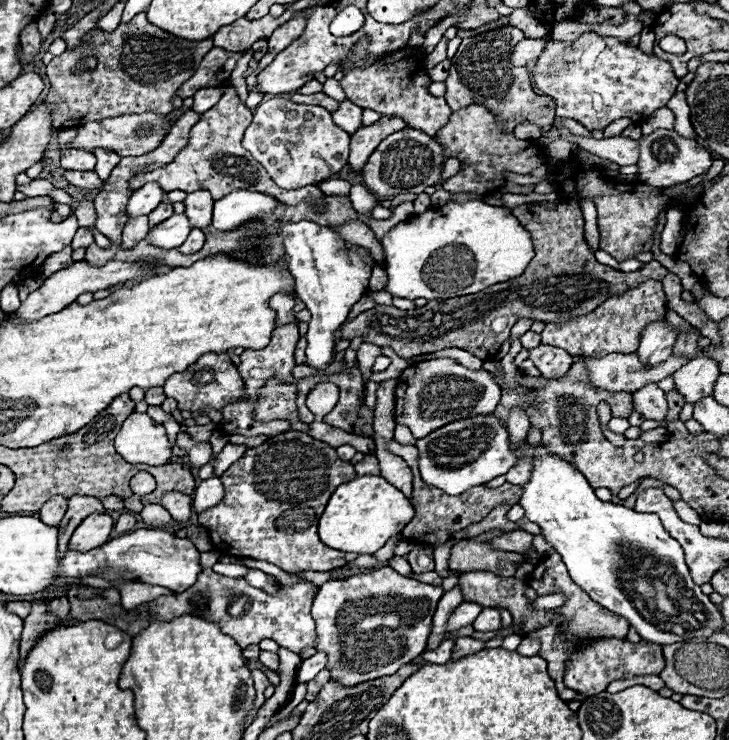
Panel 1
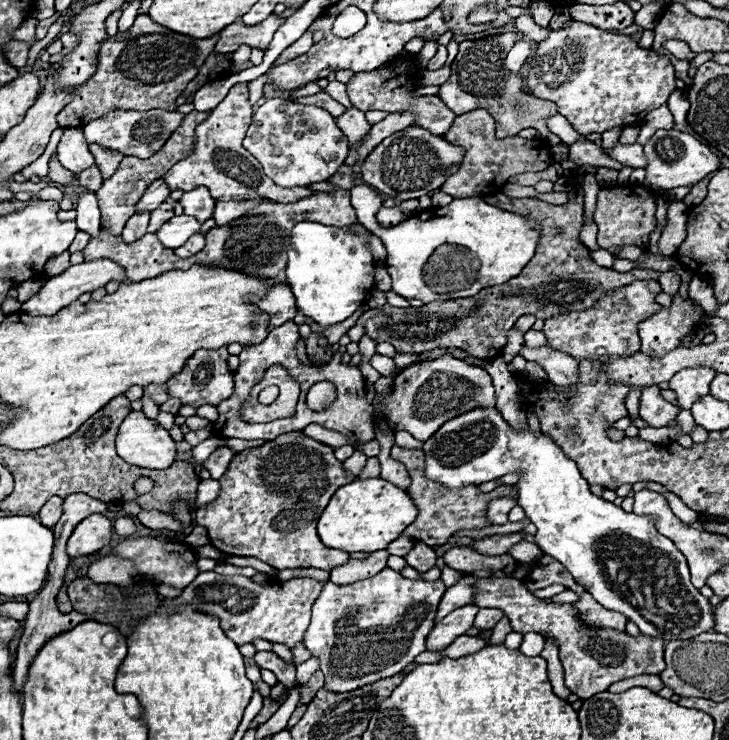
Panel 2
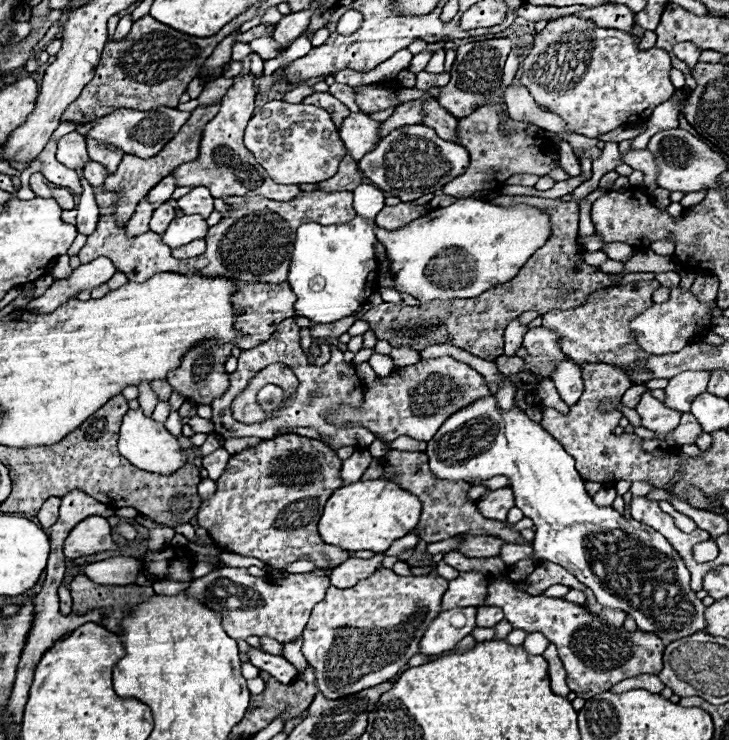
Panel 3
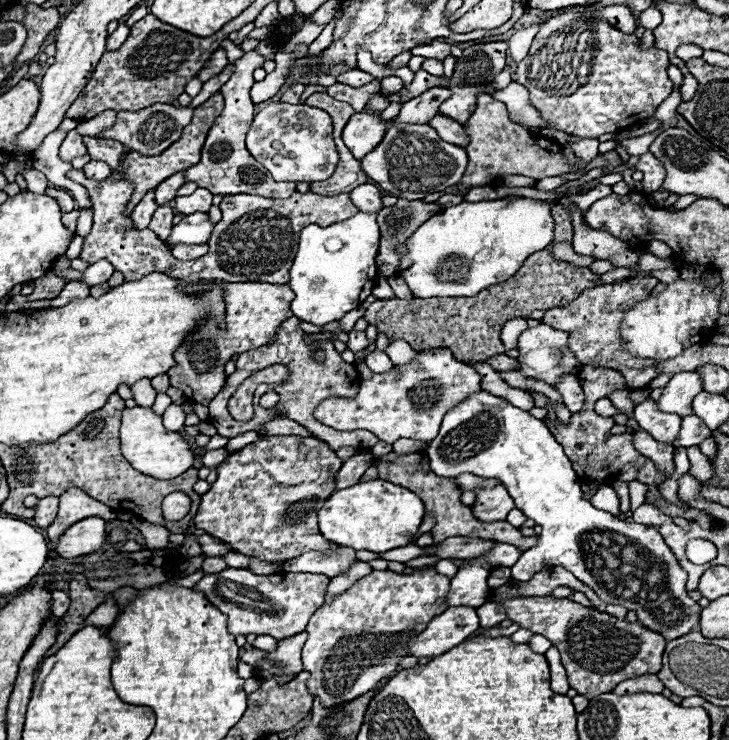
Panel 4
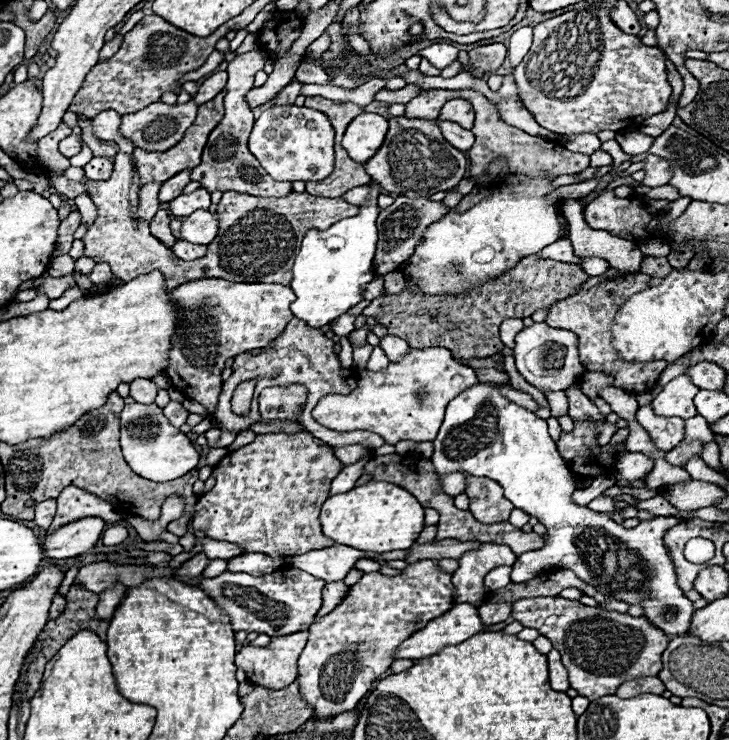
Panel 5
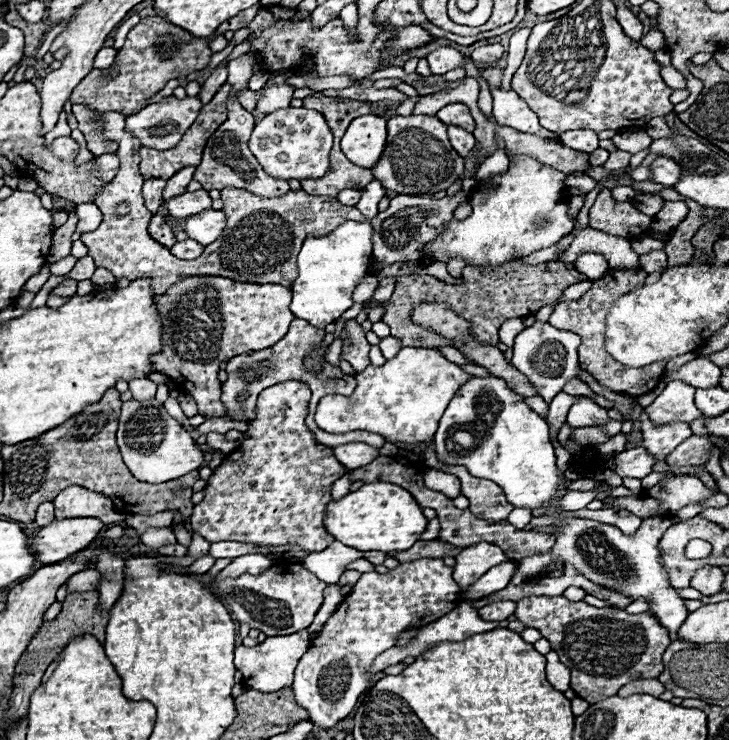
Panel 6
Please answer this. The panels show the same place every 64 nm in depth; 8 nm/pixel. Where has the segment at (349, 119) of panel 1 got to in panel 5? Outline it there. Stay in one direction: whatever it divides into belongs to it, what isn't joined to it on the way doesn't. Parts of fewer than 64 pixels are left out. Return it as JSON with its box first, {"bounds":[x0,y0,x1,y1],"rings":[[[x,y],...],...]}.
{"bounds":[342,112,388,164],"rings":[[[364,112],[348,124],[346,134],[342,138],[342,148],[348,152],[352,160],[366,164],[380,150],[386,130],[388,130],[386,118]]]}

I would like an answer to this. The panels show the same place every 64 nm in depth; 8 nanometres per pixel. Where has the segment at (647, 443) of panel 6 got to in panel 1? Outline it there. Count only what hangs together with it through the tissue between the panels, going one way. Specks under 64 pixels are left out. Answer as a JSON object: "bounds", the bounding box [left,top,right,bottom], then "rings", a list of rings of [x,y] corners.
{"bounds":[632,384,668,422],"rings":[[[648,384],[640,390],[636,390],[632,396],[634,396],[636,410],[642,414],[644,420],[664,422],[664,418],[668,414],[668,402],[664,398],[664,392],[656,384]]]}

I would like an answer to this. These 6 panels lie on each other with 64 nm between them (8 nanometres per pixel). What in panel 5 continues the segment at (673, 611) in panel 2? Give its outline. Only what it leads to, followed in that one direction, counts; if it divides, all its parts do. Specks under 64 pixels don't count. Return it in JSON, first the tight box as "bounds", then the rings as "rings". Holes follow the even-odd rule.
{"bounds":[434,382,694,636],"rings":[[[478,382],[448,404],[442,428],[434,440],[434,468],[436,474],[464,470],[472,476],[496,480],[516,508],[536,516],[548,528],[544,548],[516,558],[512,582],[528,582],[550,566],[570,568],[598,592],[644,606],[644,616],[668,636],[686,634],[694,608],[678,588],[674,566],[662,544],[664,532],[681,520],[656,516],[632,530],[624,530],[604,514],[576,506],[572,502],[576,478],[572,478],[570,468],[550,438],[546,420],[510,402],[494,382]],[[466,452],[476,454],[466,458]]]}

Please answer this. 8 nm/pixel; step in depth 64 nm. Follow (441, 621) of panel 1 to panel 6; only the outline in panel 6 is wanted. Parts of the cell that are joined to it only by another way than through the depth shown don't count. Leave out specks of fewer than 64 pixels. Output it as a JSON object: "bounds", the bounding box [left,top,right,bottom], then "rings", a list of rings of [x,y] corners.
{"bounds":[454,542,506,594],"rings":[[[478,542],[474,546],[462,548],[460,554],[456,554],[456,566],[454,566],[454,580],[458,582],[462,594],[470,584],[474,584],[482,574],[486,574],[492,566],[506,562],[506,554],[488,542]]]}

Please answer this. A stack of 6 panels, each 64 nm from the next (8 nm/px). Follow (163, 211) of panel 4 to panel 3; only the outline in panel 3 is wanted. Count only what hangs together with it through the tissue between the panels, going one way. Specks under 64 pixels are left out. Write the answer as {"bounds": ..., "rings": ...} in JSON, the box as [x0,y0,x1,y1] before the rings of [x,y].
{"bounds":[150,202,176,234],"rings":[[[166,202],[162,206],[158,206],[152,214],[152,220],[150,220],[150,230],[156,232],[156,234],[164,234],[164,228],[168,228],[168,224],[174,220],[174,214],[176,210]]]}

